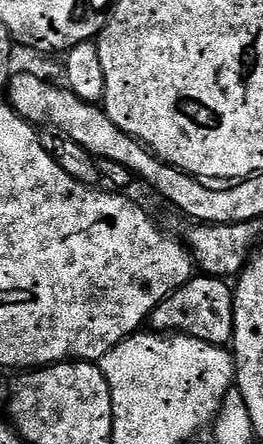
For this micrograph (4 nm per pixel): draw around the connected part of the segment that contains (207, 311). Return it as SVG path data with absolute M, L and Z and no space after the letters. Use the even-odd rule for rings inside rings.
M195 276L175 290L157 308L153 308L149 319L152 331L160 334L188 334L207 342L211 346L226 347L235 332L235 295L232 287L224 279L210 276Z

